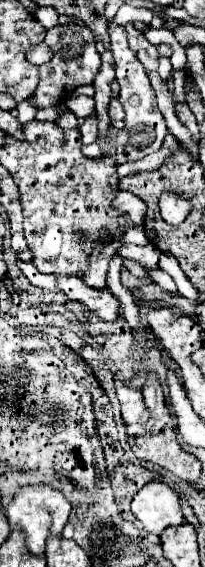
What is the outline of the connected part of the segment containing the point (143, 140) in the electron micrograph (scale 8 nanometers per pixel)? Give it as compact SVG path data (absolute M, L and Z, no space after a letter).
M109 21L109 39L111 39L111 51L115 57L115 65L117 65L117 83L121 87L119 93L119 101L123 103L125 109L125 129L119 131L117 135L117 161L119 163L127 163L127 161L137 161L143 159L147 155L151 155L153 151L157 151L163 143L163 137L167 135L167 127L165 127L165 119L161 115L161 111L157 109L157 101L155 101L155 91L149 83L149 77L145 73L145 67L137 61L135 53L131 51L129 43L127 43L127 31L125 27L117 25L115 21Z

